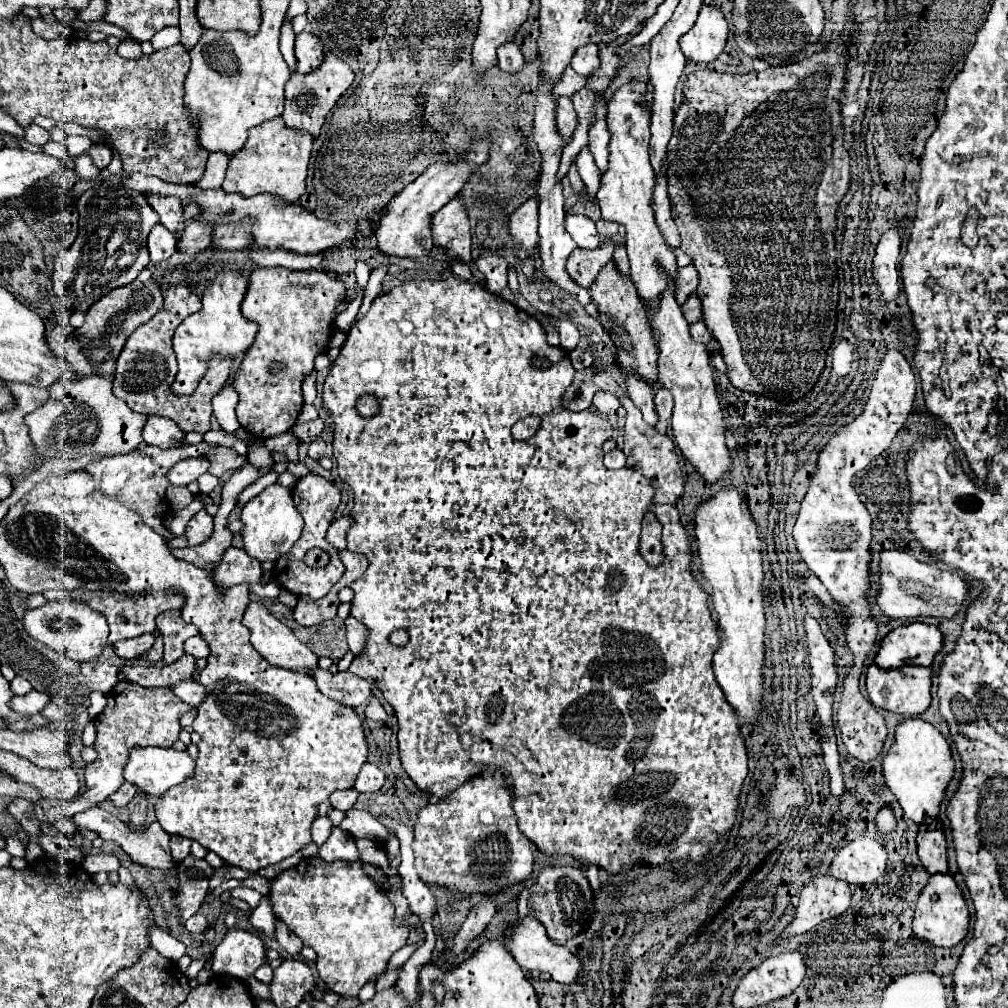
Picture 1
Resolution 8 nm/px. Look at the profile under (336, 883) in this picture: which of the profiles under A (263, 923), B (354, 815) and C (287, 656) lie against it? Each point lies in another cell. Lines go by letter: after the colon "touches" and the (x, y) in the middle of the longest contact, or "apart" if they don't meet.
A: touches (271, 907)
B: apart
C: apart

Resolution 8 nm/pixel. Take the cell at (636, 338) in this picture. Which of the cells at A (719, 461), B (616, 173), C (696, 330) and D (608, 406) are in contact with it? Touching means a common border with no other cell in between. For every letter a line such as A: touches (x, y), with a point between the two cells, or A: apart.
A: touches (655, 344)
B: touches (637, 290)
C: apart
D: apart

